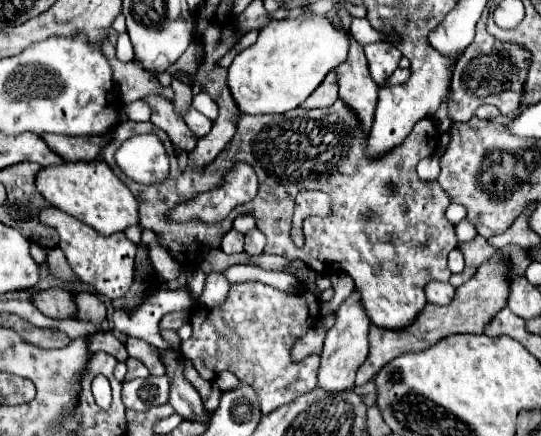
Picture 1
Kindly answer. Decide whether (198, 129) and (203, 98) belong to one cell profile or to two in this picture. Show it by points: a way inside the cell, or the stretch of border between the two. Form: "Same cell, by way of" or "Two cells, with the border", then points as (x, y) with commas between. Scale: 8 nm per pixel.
Two cells, with the border (192, 105), (198, 112), (214, 121)

